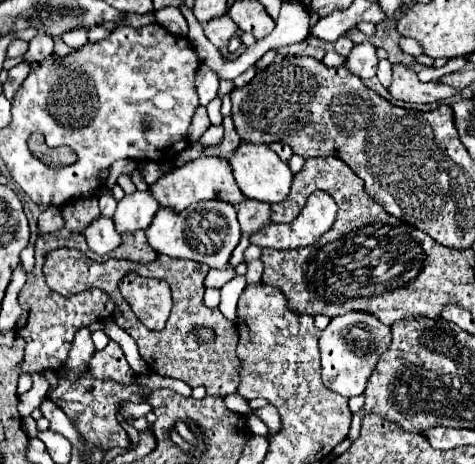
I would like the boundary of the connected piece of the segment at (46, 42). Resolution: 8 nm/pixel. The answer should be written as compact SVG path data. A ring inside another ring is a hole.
M40 32L38 36L34 36L30 42L28 42L28 50L26 50L26 54L22 56L24 58L24 62L40 62L42 58L46 58L48 54L52 54L54 52L54 42L52 42L52 38L48 36L48 34L44 34L44 32Z

